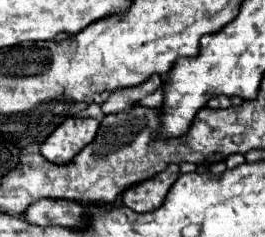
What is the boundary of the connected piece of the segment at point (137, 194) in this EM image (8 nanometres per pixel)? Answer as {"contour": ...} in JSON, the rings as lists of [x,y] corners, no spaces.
{"contour":[[[169,165],[169,173],[161,171],[159,175],[143,183],[135,183],[135,187],[127,187],[127,191],[123,191],[123,197],[121,197],[123,205],[127,205],[137,213],[155,211],[165,201],[165,195],[169,187],[177,181],[177,177],[179,177],[179,167]]]}

